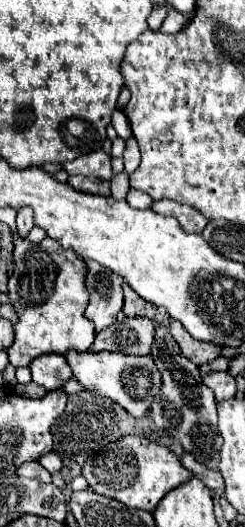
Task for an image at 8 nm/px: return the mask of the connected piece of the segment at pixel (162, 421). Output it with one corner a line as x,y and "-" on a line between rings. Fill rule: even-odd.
156,325
156,341
152,347
152,357
162,373
162,383
164,383
160,395
152,403
152,411
150,411
152,421
160,429
166,429
174,439
178,439
184,451
192,453
208,469
218,469
220,433
216,427
218,421
216,399
214,393
202,383
202,377
198,375
198,365
194,365
180,353
166,325

